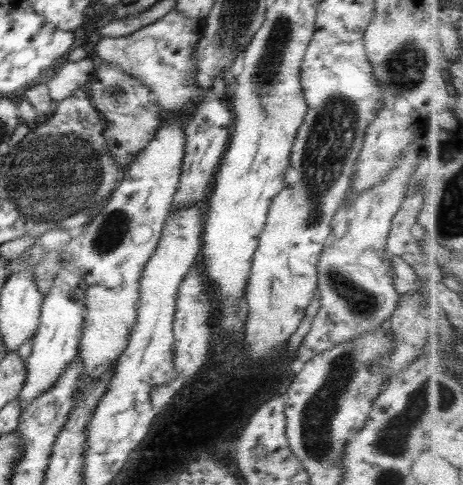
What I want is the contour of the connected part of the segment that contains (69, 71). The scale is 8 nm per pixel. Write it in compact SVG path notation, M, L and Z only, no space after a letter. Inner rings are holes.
M90 57L64 63L56 76L46 82L51 99L57 103L70 97L75 89L86 88L94 77L95 68Z

